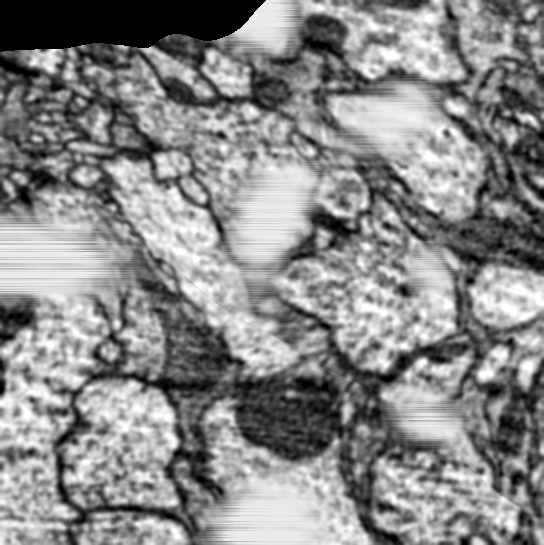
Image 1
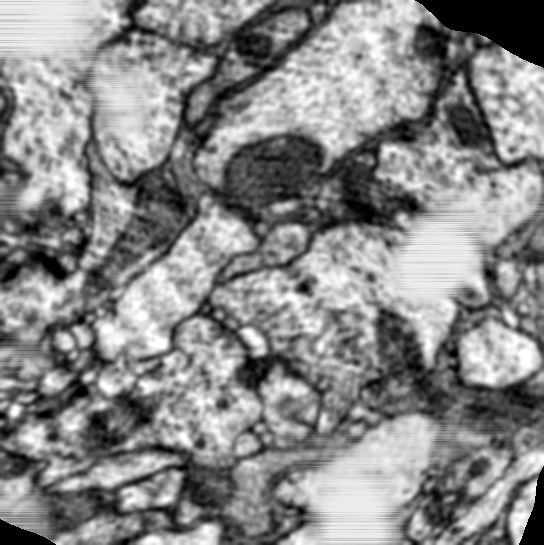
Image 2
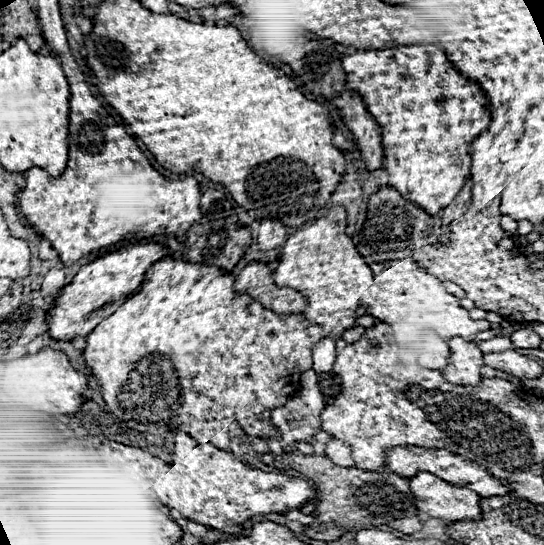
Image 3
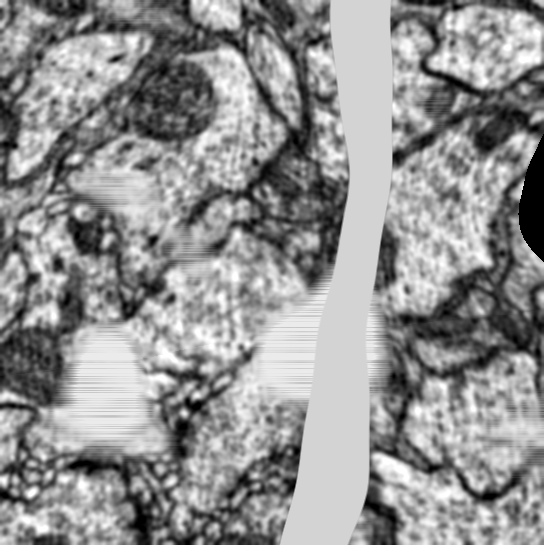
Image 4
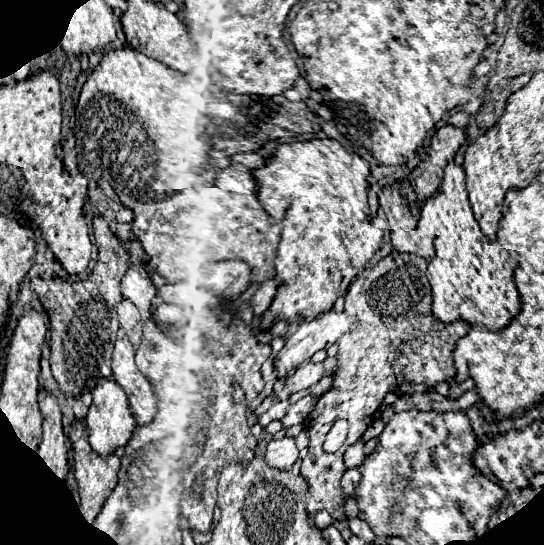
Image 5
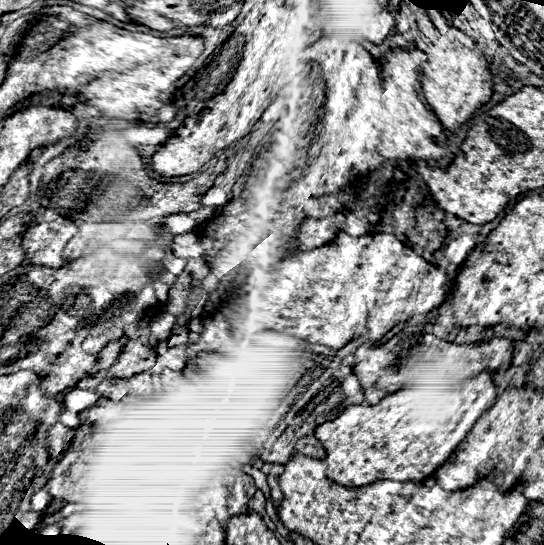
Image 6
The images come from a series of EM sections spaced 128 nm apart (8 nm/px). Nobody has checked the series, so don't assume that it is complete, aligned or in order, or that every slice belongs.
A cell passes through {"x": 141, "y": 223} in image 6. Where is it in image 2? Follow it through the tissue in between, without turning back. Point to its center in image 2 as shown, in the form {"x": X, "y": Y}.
{"x": 249, "y": 443}

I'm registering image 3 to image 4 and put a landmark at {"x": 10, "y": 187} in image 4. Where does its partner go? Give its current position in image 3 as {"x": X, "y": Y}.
{"x": 310, "y": 491}

